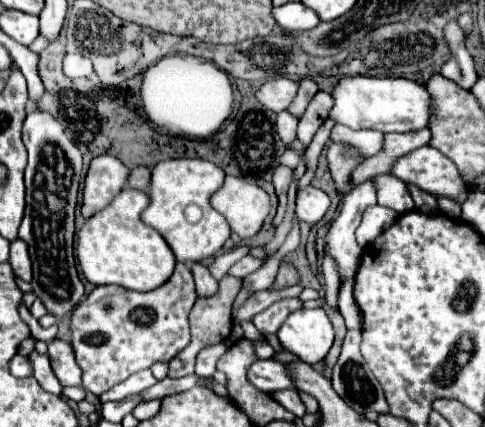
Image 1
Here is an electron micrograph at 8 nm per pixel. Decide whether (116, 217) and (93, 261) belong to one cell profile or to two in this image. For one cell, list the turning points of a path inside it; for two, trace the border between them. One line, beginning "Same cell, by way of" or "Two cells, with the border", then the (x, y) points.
Same cell, by way of (106, 239)

